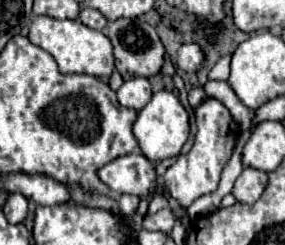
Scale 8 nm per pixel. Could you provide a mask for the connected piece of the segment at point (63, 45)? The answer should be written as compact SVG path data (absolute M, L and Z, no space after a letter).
M36 16L30 26L28 38L32 44L44 48L54 56L62 74L90 74L98 78L108 78L114 72L114 54L110 40L102 32L84 26L80 20L56 20L50 16Z

